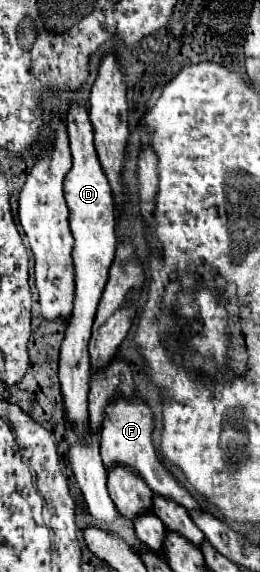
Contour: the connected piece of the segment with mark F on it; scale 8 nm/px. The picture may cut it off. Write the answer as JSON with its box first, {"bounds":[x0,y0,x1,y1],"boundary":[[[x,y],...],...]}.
{"bounds":[100,397,200,513],"boundary":[[[118,397],[116,403],[110,403],[110,407],[106,407],[106,421],[104,421],[104,431],[100,439],[100,455],[106,469],[118,467],[118,465],[130,467],[130,471],[134,471],[138,477],[146,481],[152,493],[158,493],[164,499],[170,499],[186,507],[188,513],[200,511],[196,499],[160,463],[156,449],[152,445],[152,413],[138,397],[132,397],[132,399]]]}

